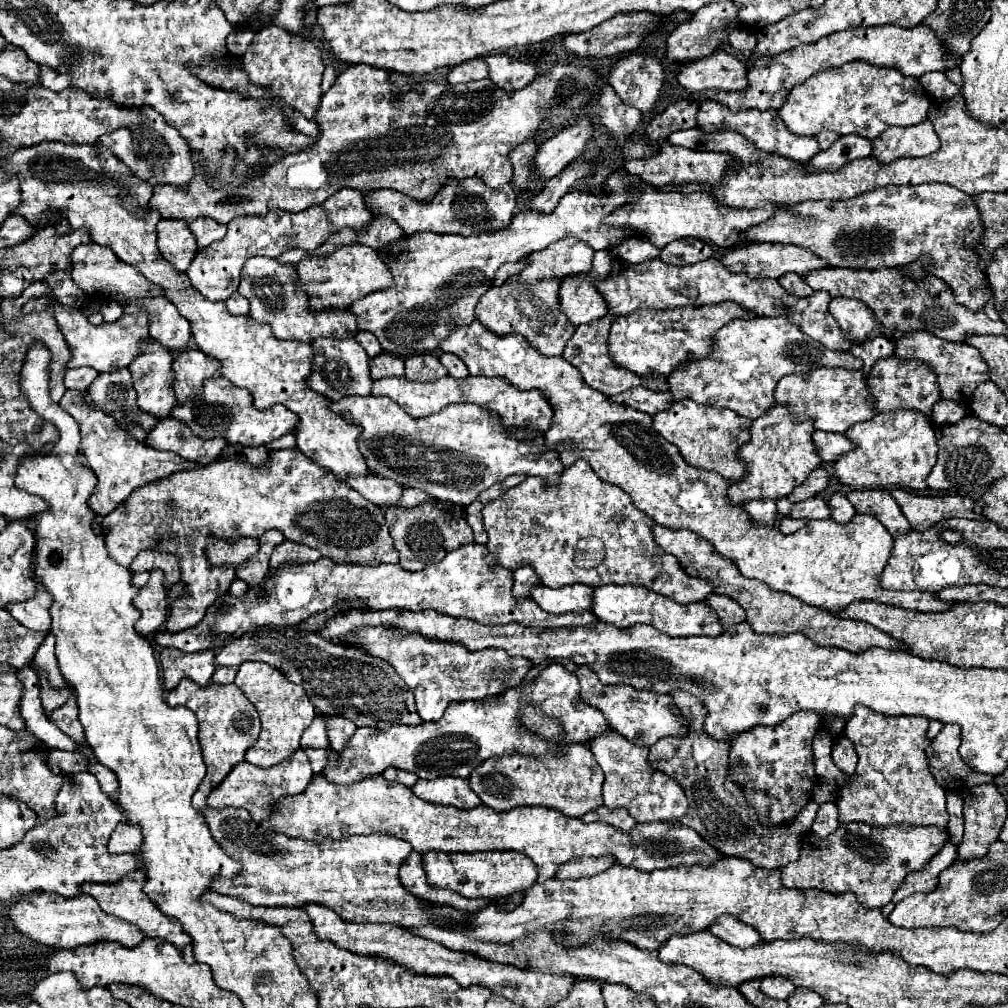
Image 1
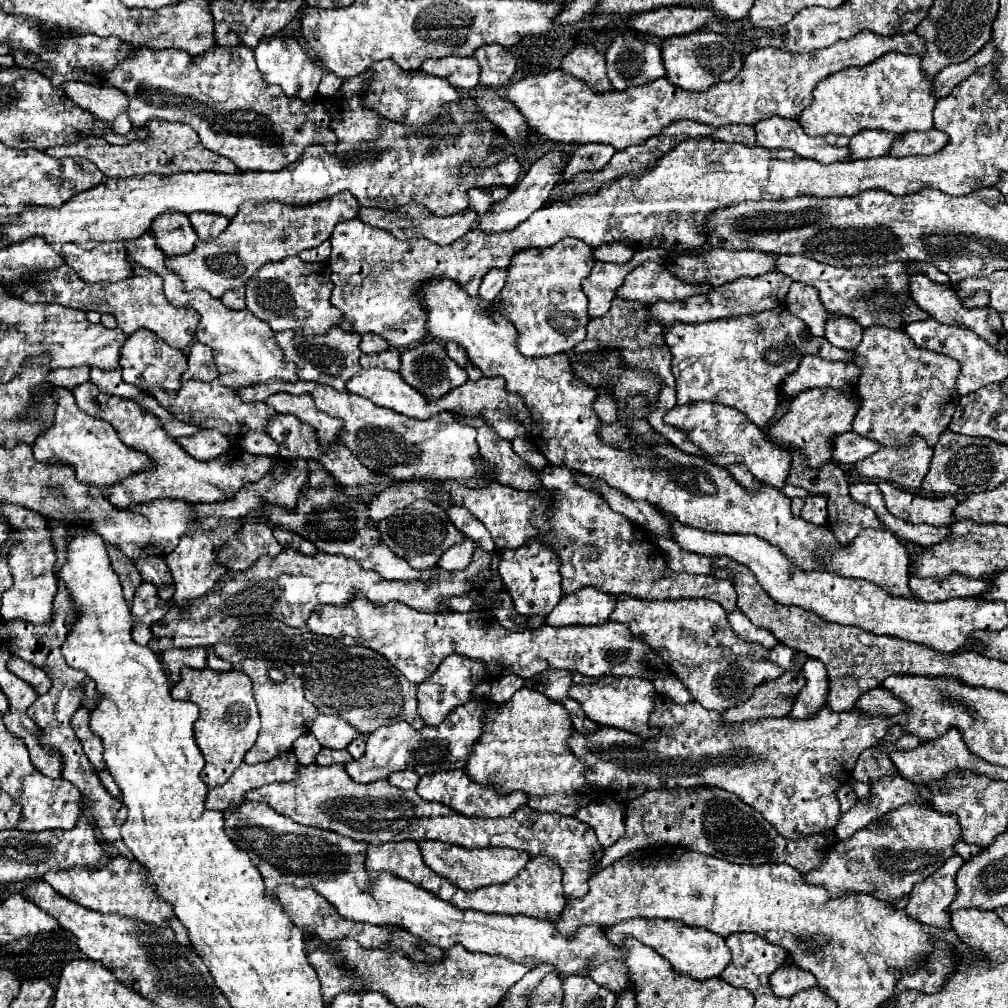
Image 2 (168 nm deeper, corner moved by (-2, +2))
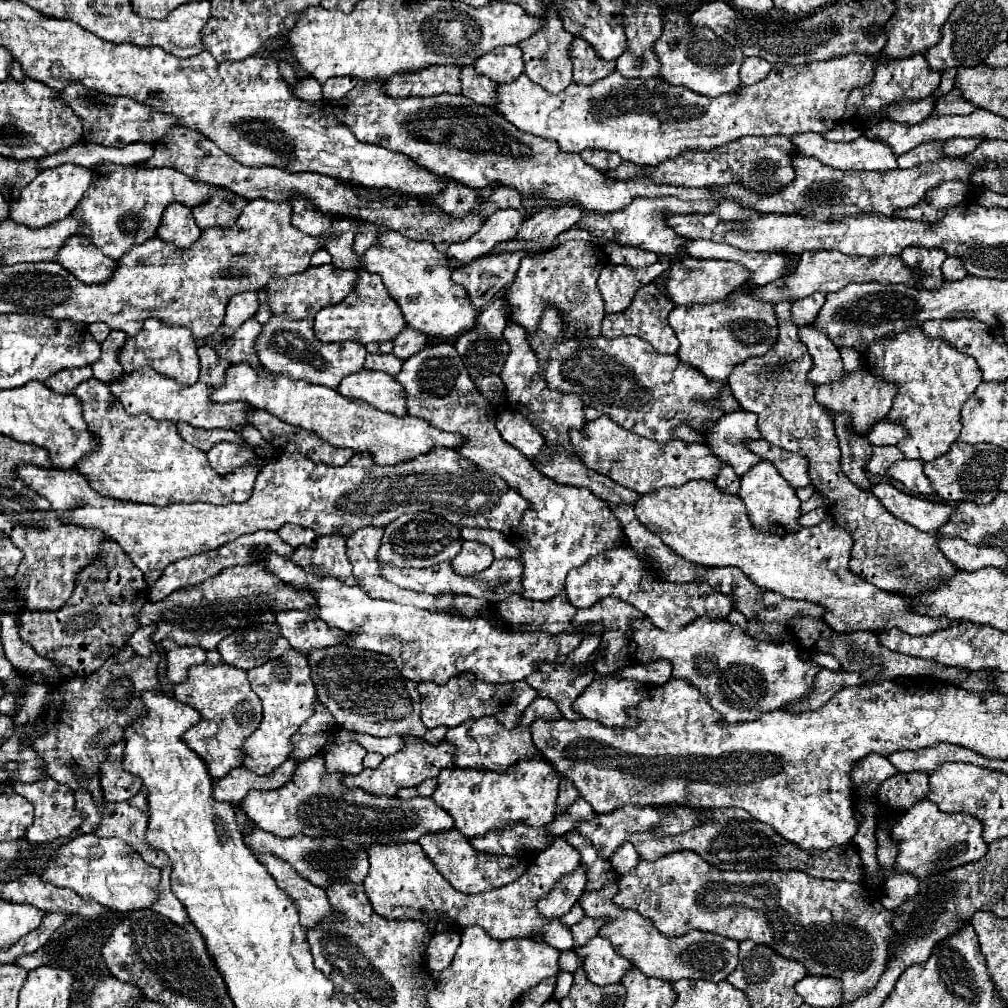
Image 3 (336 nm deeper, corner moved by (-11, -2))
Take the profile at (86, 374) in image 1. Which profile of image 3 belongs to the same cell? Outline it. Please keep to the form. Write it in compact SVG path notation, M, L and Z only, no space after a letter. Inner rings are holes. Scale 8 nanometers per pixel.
M66 368L56 372L56 376L50 376L50 380L46 380L44 384L48 388L52 388L54 392L60 394L72 394L72 390L80 384L86 382L88 378L92 378L92 368Z

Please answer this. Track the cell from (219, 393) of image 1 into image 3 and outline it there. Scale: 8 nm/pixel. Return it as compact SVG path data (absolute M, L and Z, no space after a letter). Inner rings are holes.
M142 368L140 372L132 372L122 376L110 386L112 396L124 406L128 414L140 414L148 412L156 420L170 420L170 422L188 422L198 428L230 428L236 430L238 426L248 424L246 412L252 410L248 404L240 402L226 402L218 404L210 400L210 386L196 382L192 386L182 386L178 382L168 380L166 376L160 376L158 372L152 372L152 368Z

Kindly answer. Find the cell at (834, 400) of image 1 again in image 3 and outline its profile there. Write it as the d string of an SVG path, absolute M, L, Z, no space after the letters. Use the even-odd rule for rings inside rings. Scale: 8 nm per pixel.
M804 326L800 328L800 340L808 346L808 352L812 356L812 370L808 372L808 380L814 386L836 382L844 376L840 352L836 346L832 346L824 332L818 332L812 326Z

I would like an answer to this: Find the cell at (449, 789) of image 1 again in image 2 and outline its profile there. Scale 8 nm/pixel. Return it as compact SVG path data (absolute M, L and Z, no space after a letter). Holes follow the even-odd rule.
M451 770L451 772L437 772L431 776L423 776L417 784L417 794L423 800L435 800L451 806L455 812L463 816L483 816L483 818L497 818L497 816L509 816L513 810L519 806L527 804L527 796L523 792L511 792L511 794L501 794L493 788L481 786L473 782L465 770Z

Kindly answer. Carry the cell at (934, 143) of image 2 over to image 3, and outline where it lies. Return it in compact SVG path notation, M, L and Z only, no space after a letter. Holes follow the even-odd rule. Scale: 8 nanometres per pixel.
M952 138L946 142L944 146L944 154L950 158L956 156L966 156L968 152L972 152L984 138Z

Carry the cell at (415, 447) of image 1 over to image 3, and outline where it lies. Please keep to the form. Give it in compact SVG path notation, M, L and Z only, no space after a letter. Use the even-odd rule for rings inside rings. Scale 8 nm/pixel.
M230 364L226 372L226 380L222 386L212 388L214 402L246 402L256 410L266 410L272 416L300 426L304 430L314 432L328 444L338 448L350 448L354 452L370 450L376 464L400 464L404 460L412 460L420 454L428 454L434 446L456 448L464 442L462 436L454 432L442 432L428 422L412 416L394 416L388 412L380 412L366 404L364 400L344 398L332 388L324 388L318 384L308 384L304 380L292 380L284 374L260 376L250 364Z

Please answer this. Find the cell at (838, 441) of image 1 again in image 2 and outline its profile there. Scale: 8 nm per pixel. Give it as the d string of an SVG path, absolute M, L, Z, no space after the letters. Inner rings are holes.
M843 432L835 440L831 440L833 446L833 462L837 464L855 464L857 460L863 460L879 450L879 444L873 440L867 440L855 432Z

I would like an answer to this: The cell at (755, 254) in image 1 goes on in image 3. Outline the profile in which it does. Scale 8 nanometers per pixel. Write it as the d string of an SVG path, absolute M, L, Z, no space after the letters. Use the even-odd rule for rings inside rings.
M680 256L672 266L666 280L666 294L676 304L702 304L710 300L722 300L732 292L734 288L748 282L748 270L744 270L738 262L724 262L724 260L696 260L690 256Z

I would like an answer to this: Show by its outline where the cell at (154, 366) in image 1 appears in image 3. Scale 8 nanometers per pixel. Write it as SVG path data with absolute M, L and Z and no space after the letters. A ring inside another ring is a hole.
M148 318L144 320L144 328L126 340L126 344L122 346L122 352L118 354L118 362L122 364L124 372L130 374L134 370L140 370L144 366L154 368L158 374L168 376L172 380L176 380L178 384L190 386L198 382L198 356L196 356L196 340L192 336L192 332L188 332L188 328L184 326L168 326L158 318Z

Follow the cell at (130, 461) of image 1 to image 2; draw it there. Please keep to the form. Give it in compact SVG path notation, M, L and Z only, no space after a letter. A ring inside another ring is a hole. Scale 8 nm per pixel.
M55 388L55 394L57 394L57 410L55 410L53 426L45 430L33 444L33 456L37 462L69 464L71 468L75 468L79 482L95 486L101 492L105 492L111 484L125 480L127 476L151 468L153 460L139 450L127 448L119 440L119 434L115 432L115 428L111 428L111 424L87 416L83 410L79 410L73 394L67 388Z

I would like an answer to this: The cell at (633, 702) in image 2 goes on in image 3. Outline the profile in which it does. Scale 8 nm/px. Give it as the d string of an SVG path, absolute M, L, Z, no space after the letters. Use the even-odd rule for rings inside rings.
M602 676L596 678L578 698L576 712L588 720L596 720L604 726L632 726L634 720L626 714L630 706L636 706L646 694L646 686L628 680Z

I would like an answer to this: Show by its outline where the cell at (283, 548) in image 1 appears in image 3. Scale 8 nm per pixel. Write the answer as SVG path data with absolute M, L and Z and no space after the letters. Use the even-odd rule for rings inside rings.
M284 524L284 528L278 530L278 536L290 544L292 548L298 548L298 546L314 546L316 544L316 534L308 528L302 528L302 526L296 526L296 524Z

